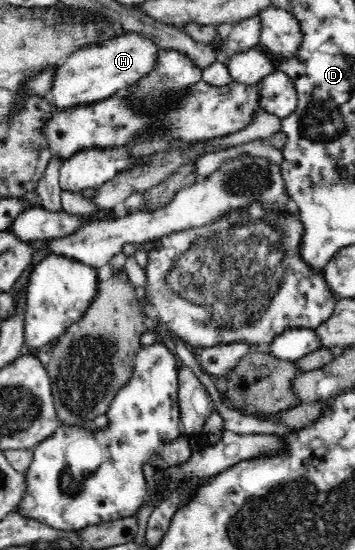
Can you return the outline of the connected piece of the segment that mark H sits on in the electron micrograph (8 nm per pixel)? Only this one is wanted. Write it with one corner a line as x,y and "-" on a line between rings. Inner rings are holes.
133,32
107,40
98,46
78,49
55,68
46,99
55,110
67,111
72,107
111,98
117,91
133,85
153,69
157,49
157,44

